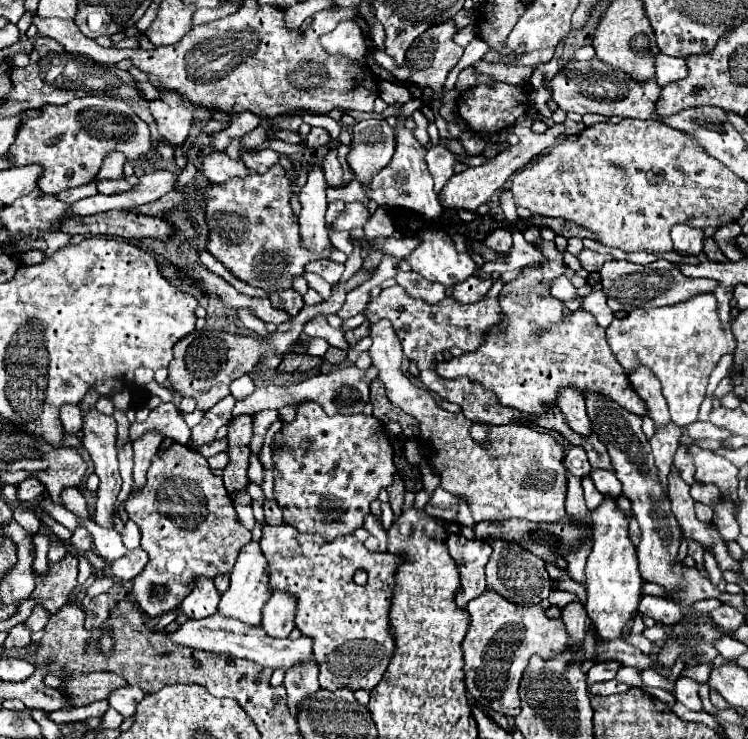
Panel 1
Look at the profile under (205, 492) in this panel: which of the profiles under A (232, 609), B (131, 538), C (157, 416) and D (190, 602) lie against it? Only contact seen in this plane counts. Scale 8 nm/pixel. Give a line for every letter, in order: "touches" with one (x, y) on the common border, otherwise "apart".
A: touches (238, 554)
B: touches (139, 530)
C: touches (181, 444)
D: touches (193, 587)

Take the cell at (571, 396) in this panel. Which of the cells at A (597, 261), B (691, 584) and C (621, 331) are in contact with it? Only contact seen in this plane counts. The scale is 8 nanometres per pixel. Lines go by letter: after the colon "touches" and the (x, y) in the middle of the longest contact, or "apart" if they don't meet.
A: apart
B: touches (587, 413)
C: apart

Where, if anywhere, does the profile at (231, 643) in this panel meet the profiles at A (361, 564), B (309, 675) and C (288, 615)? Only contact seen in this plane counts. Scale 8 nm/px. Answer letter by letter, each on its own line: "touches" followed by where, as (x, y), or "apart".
A: touches (312, 641)
B: touches (299, 661)
C: touches (272, 636)

